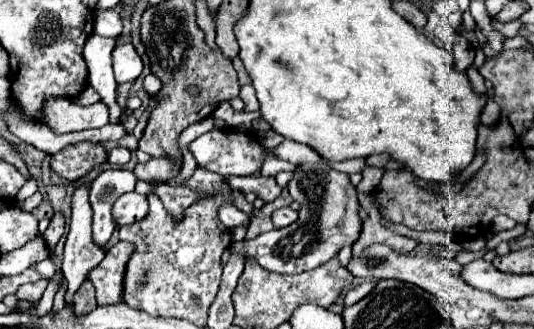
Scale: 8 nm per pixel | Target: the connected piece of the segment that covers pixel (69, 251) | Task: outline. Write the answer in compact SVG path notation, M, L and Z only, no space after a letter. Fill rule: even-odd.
M89 185L79 187L73 195L73 215L71 215L71 229L65 243L65 257L63 257L63 277L67 285L65 305L73 309L73 295L85 281L87 273L101 263L105 251L101 251L91 239L91 219L93 211L89 205Z

